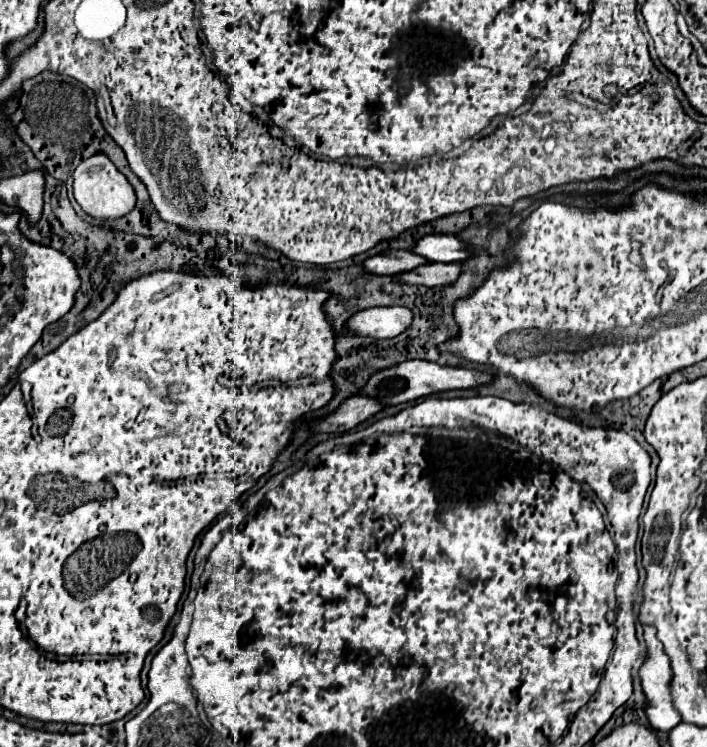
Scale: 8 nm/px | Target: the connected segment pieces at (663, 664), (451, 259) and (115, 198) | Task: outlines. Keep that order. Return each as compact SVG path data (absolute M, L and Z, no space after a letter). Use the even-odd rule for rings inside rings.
M644 625L646 639L646 659L638 669L642 691L646 695L646 719L656 731L668 731L680 723L680 715L674 709L672 697L668 693L668 683L672 679L668 655L656 637L656 629Z
M424 235L414 243L410 249L414 255L424 257L426 261L440 261L440 263L460 263L468 257L466 245L460 243L454 235Z
M102 153L92 155L92 159L82 161L74 173L74 199L78 205L94 219L118 219L128 215L136 207L136 193L128 179L114 167L114 163Z

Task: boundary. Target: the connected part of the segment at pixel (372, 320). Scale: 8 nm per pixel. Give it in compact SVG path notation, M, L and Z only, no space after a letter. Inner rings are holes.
M372 307L352 315L346 321L346 331L374 339L390 339L406 331L410 323L412 311L406 307Z

